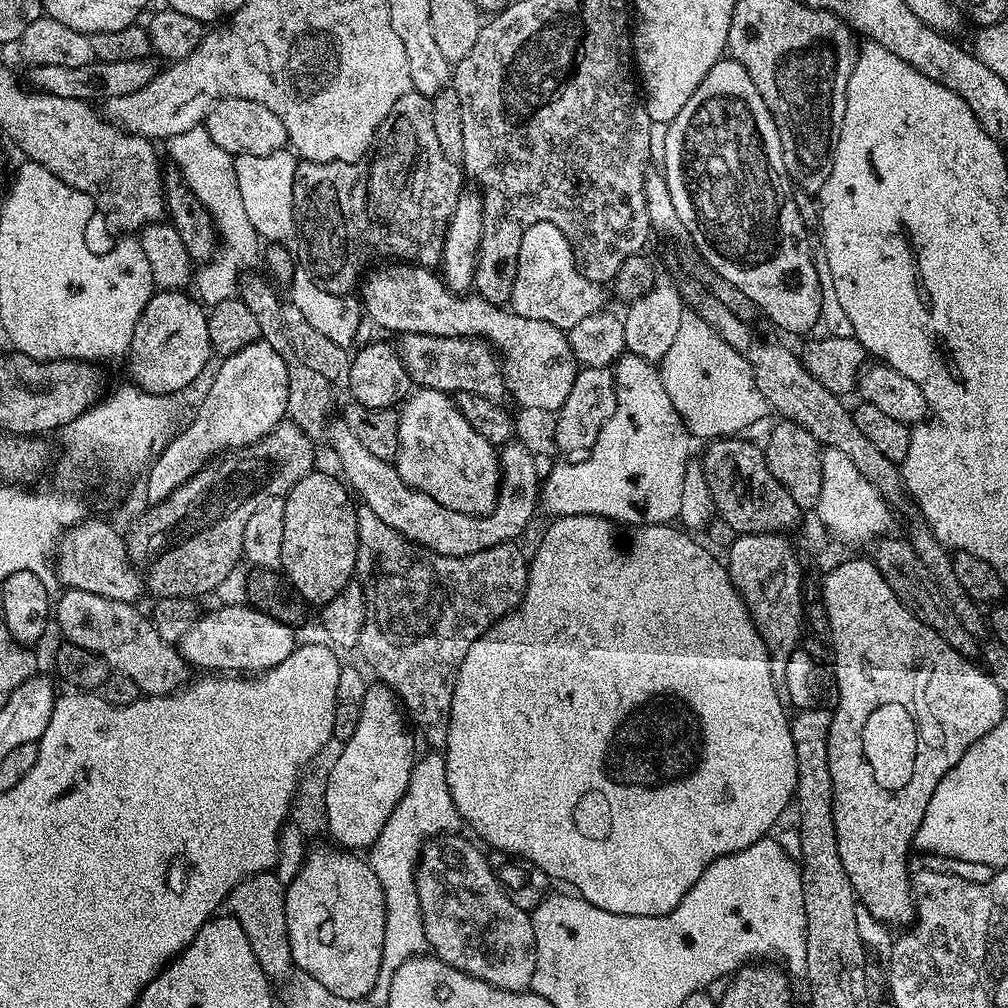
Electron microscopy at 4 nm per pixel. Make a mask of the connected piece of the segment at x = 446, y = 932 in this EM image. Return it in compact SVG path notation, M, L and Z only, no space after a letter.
M441 834L425 840L424 849L420 852L420 859L416 865L416 892L421 908L422 926L425 927L427 947L430 949L431 955L437 956L442 962L446 962L463 972L468 972L474 978L485 980L490 986L501 988L507 992L523 992L531 989L532 975L536 969L536 943L534 942L534 926L532 925L531 915L525 909L518 907L514 902L510 902L510 898L504 893L500 880L496 877L494 864L491 864L480 853L481 845L479 843L476 843L477 845L471 844L466 837L460 835Z

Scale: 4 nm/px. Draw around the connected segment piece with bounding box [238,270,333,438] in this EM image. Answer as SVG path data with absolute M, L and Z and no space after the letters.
M249 270L243 274L239 283L238 299L246 302L258 318L260 327L260 339L265 340L278 354L282 354L282 362L286 362L286 374L288 375L288 415L291 423L297 424L306 435L313 438L319 437L325 431L332 412L332 388L333 385L318 370L310 370L298 354L294 354L294 346L290 346L290 338L286 334L286 326L283 325L283 303L281 298L276 297L276 292L256 272Z

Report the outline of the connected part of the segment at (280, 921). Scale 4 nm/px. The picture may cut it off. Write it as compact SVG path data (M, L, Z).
M275 871L260 872L243 880L226 901L227 911L238 922L238 926L242 926L246 938L250 938L250 950L254 950L254 958L258 958L258 966L262 966L264 973L276 982L283 981L294 968L290 934L286 930L285 887L285 884L278 882Z

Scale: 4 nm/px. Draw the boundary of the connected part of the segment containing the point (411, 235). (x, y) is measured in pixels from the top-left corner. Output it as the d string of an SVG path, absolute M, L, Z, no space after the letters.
M415 90L407 92L406 94L402 94L398 98L398 102L394 102L394 106L390 106L390 114L386 114L386 118L383 122L378 126L378 130L376 131L376 139L366 157L366 162L357 162L355 164L347 164L346 162L314 162L313 160L300 160L297 163L296 169L294 170L294 206L292 207L292 219L294 221L294 232L298 237L300 235L300 252L304 255L304 262L302 262L302 268L309 273L317 281L317 283L321 284L323 288L326 289L330 294L338 294L339 296L347 296L349 293L353 291L352 287L357 287L358 281L365 275L368 263L371 262L375 256L392 256L393 261L396 262L407 262L410 264L415 264L422 268L431 268L435 269L437 265L441 263L444 259L444 235L446 234L446 230L448 229L448 223L450 222L450 218L454 214L454 206L458 198L460 197L462 191L462 185L460 185L460 180L462 181L462 168L460 164L455 164L454 162L450 162L450 158L446 158L446 154L442 154L442 149L438 146L438 137L434 134L434 110L432 109L432 101L429 97L424 96L421 92L417 92Z

